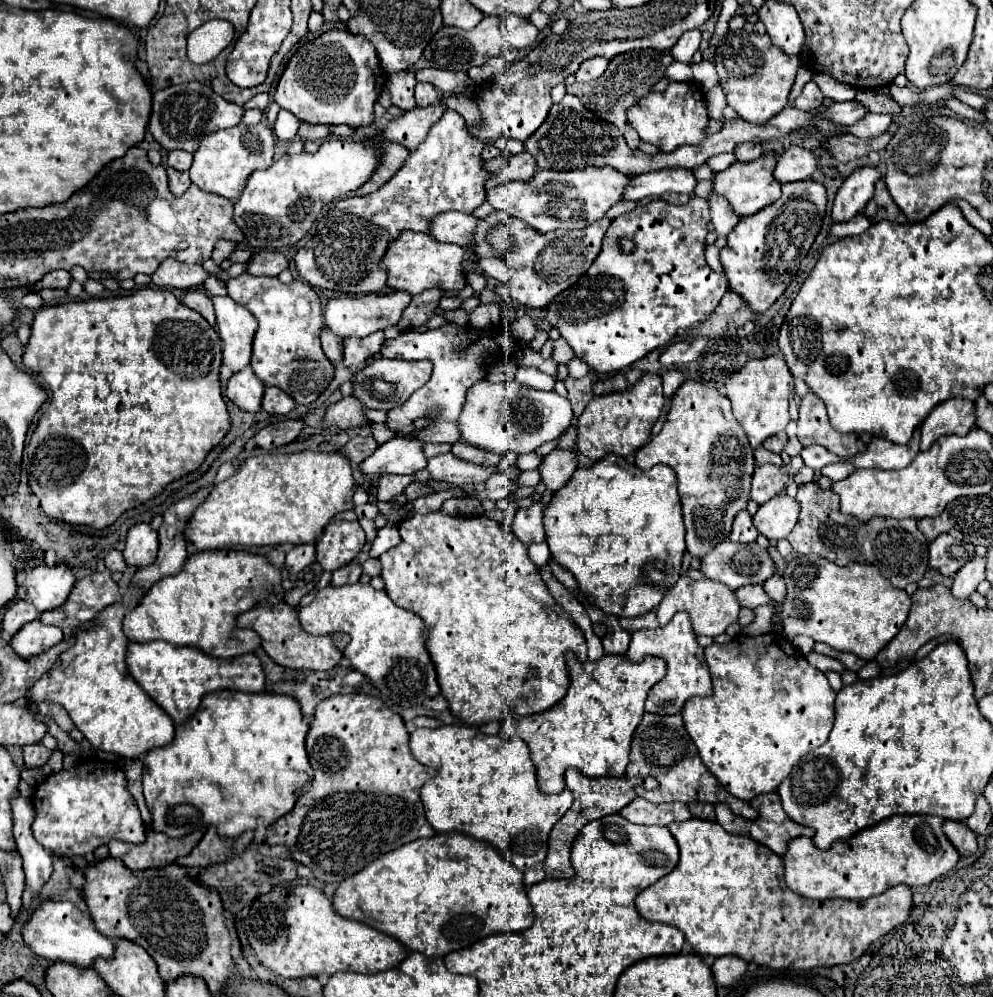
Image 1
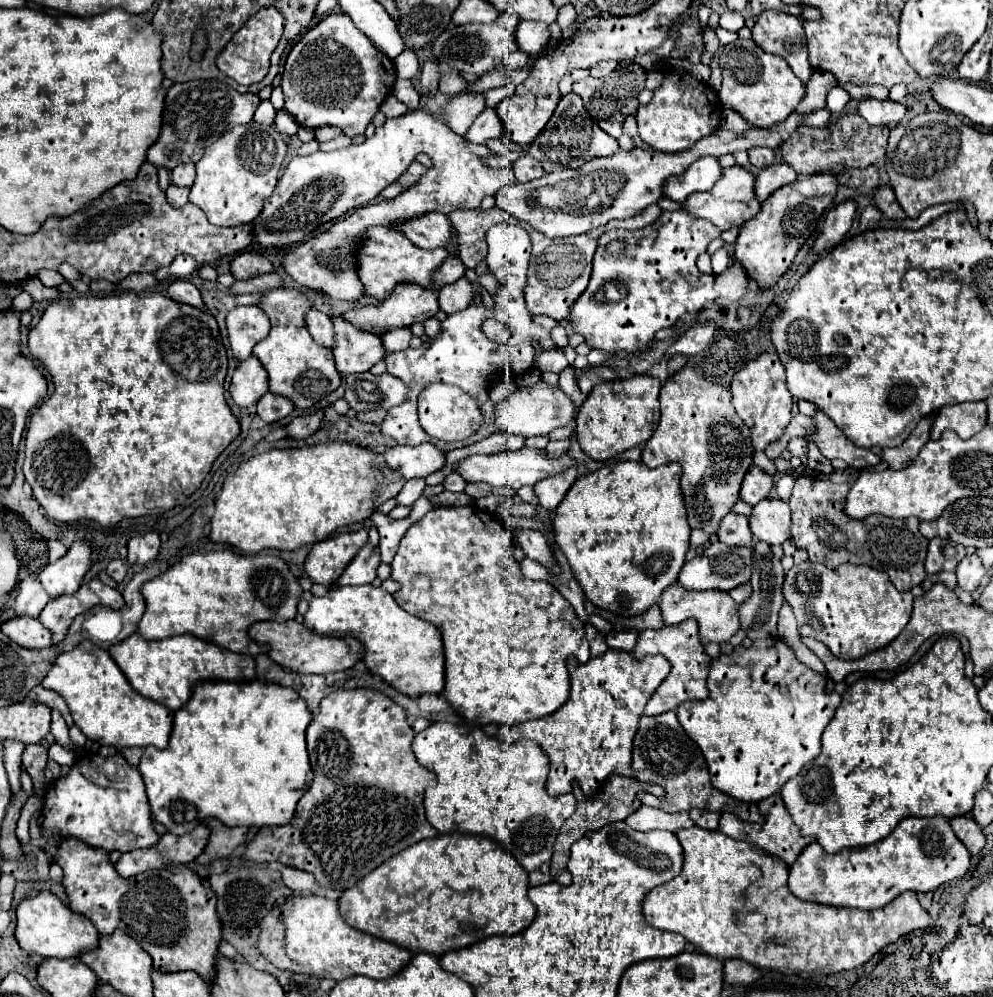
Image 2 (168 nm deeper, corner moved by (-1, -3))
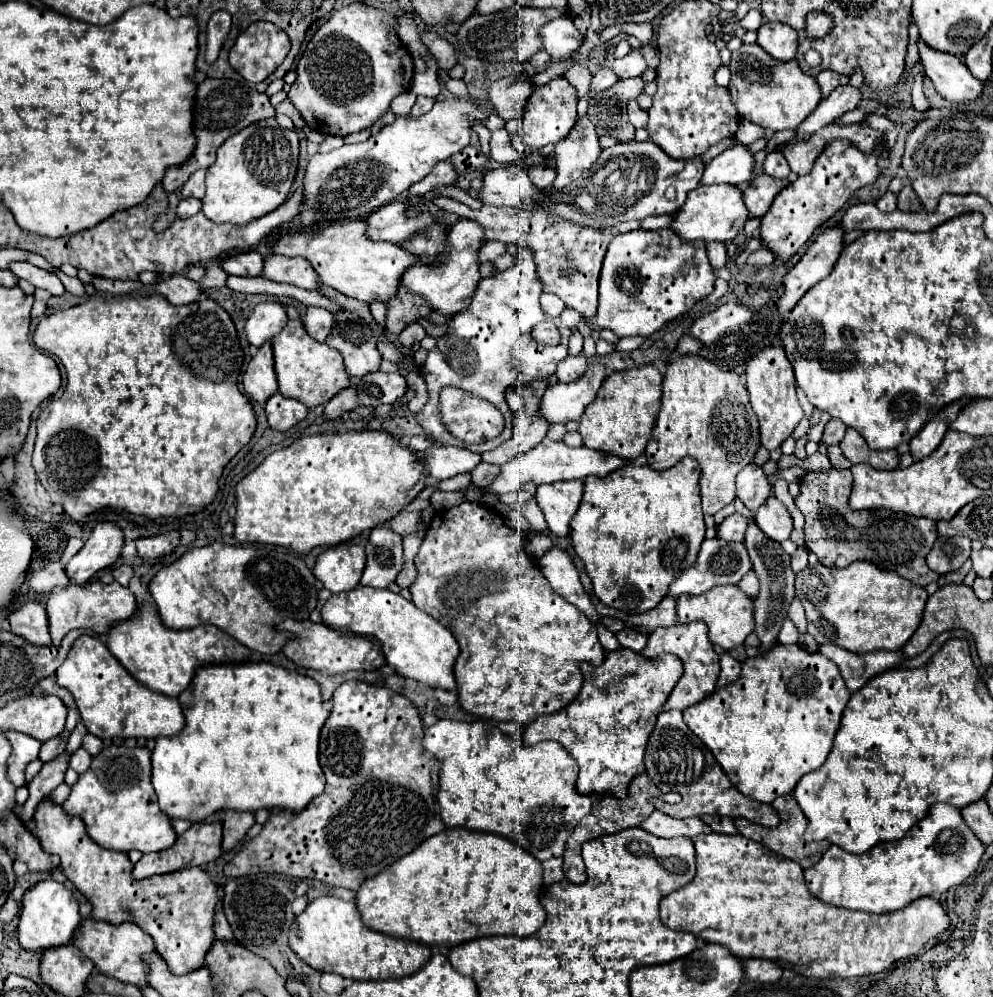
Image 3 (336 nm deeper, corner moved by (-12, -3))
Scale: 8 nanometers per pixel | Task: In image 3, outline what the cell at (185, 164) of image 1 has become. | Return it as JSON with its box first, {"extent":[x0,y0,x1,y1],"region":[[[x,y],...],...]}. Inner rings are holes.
{"extent":[180,169,206,199],"region":[[[200,169],[198,173],[194,173],[194,175],[184,183],[184,187],[180,189],[180,195],[182,195],[182,197],[196,197],[196,199],[202,199],[204,193],[206,193],[204,175],[206,175],[206,169]]]}

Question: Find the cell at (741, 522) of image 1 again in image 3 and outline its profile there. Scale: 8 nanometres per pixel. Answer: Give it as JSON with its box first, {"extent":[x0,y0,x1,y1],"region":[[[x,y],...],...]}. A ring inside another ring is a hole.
{"extent":[718,513,748,541],"region":[[[732,513],[730,517],[726,517],[720,525],[718,525],[718,539],[724,541],[742,541],[744,539],[744,531],[746,531],[748,519],[744,519],[740,513]]]}

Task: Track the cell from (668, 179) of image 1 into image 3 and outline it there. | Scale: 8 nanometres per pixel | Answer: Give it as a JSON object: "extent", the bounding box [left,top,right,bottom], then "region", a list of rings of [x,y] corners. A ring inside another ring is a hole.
{"extent":[702,143,754,185],"region":[[[736,143],[734,147],[726,149],[724,153],[712,159],[712,163],[704,171],[702,183],[704,185],[718,185],[718,183],[740,185],[750,181],[752,173],[754,173],[754,155],[746,145]]]}

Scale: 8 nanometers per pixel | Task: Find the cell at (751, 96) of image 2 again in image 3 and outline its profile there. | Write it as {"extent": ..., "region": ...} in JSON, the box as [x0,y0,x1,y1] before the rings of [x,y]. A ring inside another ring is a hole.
{"extent":[730,45,820,131],"region":[[[742,45],[730,59],[730,95],[738,109],[738,115],[766,127],[768,131],[796,129],[820,103],[818,83],[806,75],[792,59],[780,63],[762,51],[760,45]]]}

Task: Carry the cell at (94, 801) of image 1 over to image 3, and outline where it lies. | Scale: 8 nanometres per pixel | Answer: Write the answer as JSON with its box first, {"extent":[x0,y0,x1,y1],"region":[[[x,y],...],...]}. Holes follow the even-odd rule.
{"extent":[62,747,176,853],"region":[[[136,747],[134,763],[122,765],[112,759],[112,785],[104,785],[94,769],[88,769],[78,777],[72,785],[70,797],[62,803],[68,815],[78,815],[88,829],[88,835],[106,849],[116,851],[132,851],[138,849],[142,853],[164,851],[174,845],[176,833],[172,829],[170,817],[164,815],[158,807],[158,799],[152,787],[152,765],[150,751],[146,747]]]}

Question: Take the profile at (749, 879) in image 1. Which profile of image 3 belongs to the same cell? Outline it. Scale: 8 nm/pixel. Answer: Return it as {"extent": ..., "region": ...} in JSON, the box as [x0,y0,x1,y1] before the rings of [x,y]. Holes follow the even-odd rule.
{"extent":[660,835,950,979],"region":[[[700,835],[694,839],[694,845],[696,877],[686,887],[660,901],[660,919],[670,929],[690,931],[708,943],[722,943],[740,959],[772,959],[784,967],[792,965],[798,974],[814,975],[820,979],[862,977],[886,971],[892,963],[914,957],[930,939],[946,933],[950,927],[950,917],[934,897],[916,899],[916,903],[888,915],[868,915],[864,911],[826,905],[808,891],[804,883],[804,869],[798,863],[782,859],[772,851],[768,853],[766,847],[742,835]]]}

